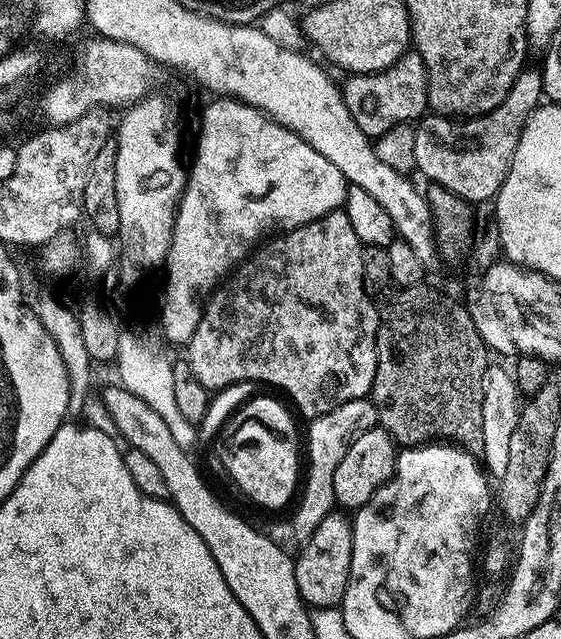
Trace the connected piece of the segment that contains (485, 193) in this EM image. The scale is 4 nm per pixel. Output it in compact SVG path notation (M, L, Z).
M525 68L514 80L511 92L488 114L479 118L457 120L443 114L429 113L415 123L414 156L416 170L424 173L429 183L436 183L471 204L491 203L502 188L514 160L514 148L524 125L541 105L544 79L539 69Z

